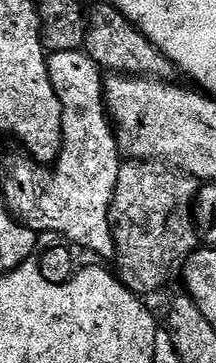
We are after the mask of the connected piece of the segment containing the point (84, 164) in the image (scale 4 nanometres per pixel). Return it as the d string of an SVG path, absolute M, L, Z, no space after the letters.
M83 51L52 53L48 57L48 74L62 107L64 141L55 158L53 173L47 178L52 188L52 206L32 213L32 217L40 217L40 221L34 222L31 228L61 233L69 246L111 258L116 251L116 241L112 238L110 214L122 168L122 153L104 104L105 74Z

